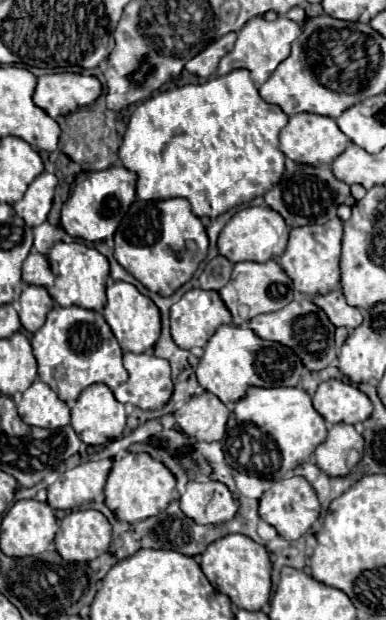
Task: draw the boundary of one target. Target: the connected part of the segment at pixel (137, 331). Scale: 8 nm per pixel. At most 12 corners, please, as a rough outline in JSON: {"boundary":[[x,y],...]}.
{"boundary":[[128,282],[108,286],[102,316],[120,348],[144,352],[160,312]]}

